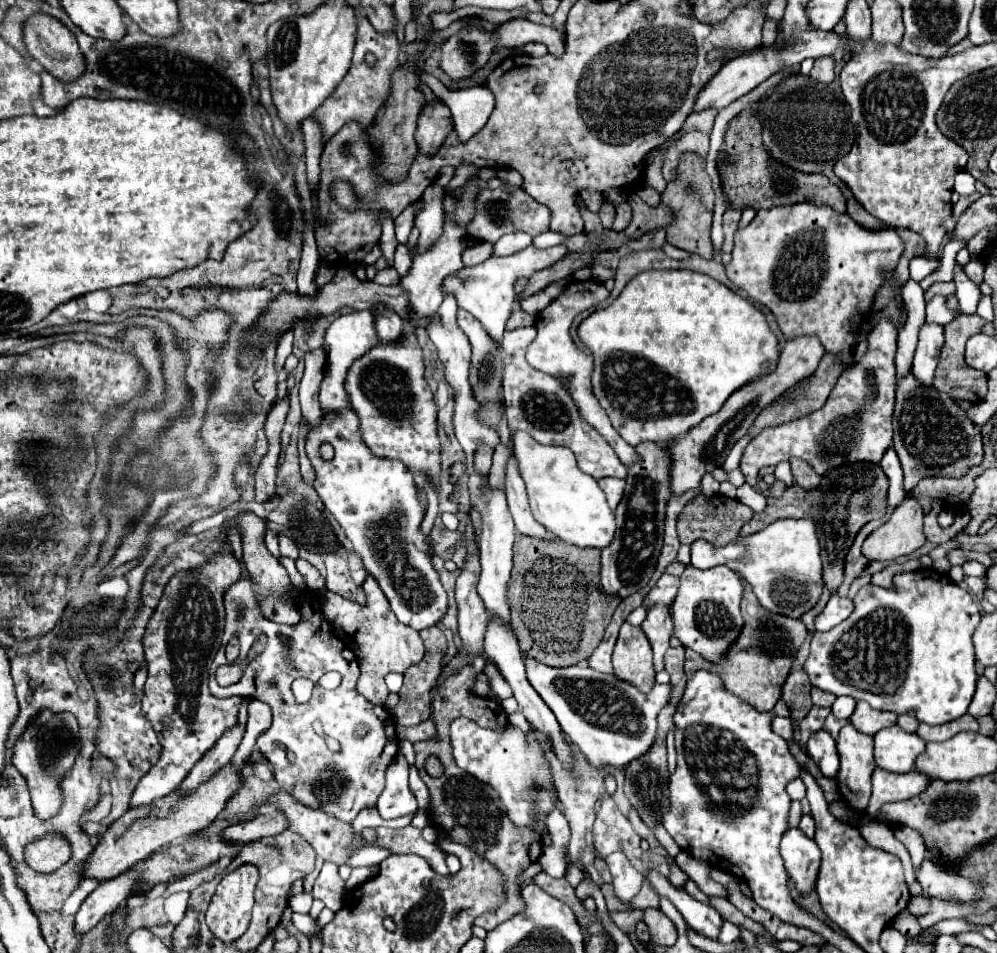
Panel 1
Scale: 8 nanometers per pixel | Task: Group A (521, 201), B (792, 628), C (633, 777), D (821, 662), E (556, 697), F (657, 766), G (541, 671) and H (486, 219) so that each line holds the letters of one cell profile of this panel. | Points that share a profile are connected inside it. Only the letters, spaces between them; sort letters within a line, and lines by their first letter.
A H
B
C F
D
E G

